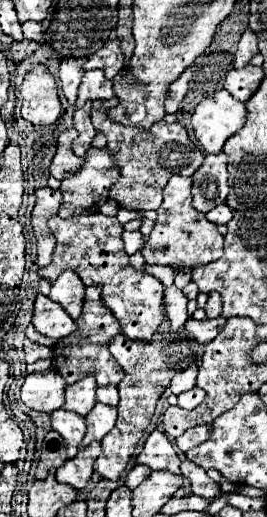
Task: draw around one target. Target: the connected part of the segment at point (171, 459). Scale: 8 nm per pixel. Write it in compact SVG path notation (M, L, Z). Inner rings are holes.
M155 429L155 431L147 437L141 453L137 455L137 463L147 465L147 467L151 467L153 471L173 471L173 473L181 475L183 477L182 488L185 491L184 498L192 495L191 484L189 480L182 475L181 469L179 469L181 457L179 457L179 453L175 451L175 445L167 439L167 435L165 435L163 431Z

